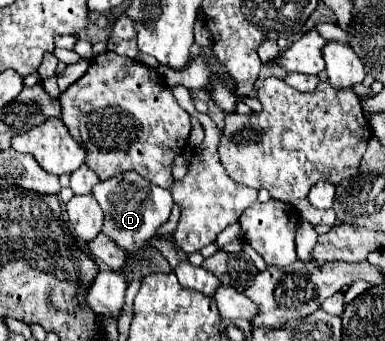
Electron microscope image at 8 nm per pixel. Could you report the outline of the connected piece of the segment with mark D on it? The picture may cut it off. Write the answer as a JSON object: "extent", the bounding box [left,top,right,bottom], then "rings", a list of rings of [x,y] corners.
{"extent":[92,173,174,261],"rings":[[[122,173],[108,181],[100,181],[96,187],[92,187],[92,193],[104,211],[102,233],[126,249],[130,253],[130,261],[142,251],[144,243],[154,237],[156,229],[168,221],[174,205],[170,191],[152,185],[138,173]]]}

